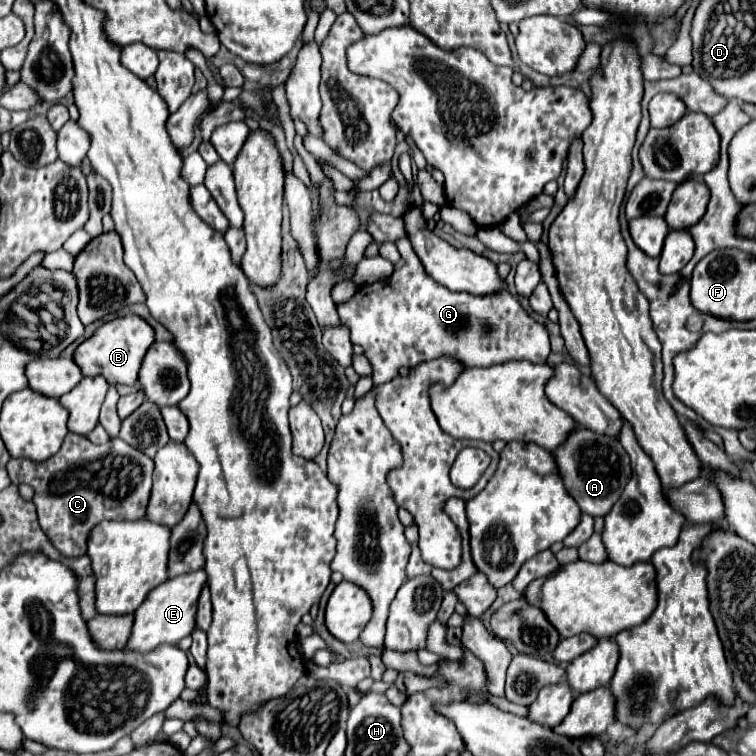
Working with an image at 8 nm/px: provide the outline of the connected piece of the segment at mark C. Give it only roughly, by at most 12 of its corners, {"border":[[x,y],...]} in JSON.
{"border":[[69,433],[47,461],[11,459],[67,557],[105,519],[141,519],[153,459]]}

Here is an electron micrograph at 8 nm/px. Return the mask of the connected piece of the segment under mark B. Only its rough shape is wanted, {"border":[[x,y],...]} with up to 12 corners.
{"border":[[129,313],[75,351],[83,375],[133,385],[153,327]]}

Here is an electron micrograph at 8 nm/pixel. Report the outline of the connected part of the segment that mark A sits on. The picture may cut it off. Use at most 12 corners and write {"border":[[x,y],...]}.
{"border":[[581,427],[551,451],[567,493],[607,515],[631,477],[617,439]]}

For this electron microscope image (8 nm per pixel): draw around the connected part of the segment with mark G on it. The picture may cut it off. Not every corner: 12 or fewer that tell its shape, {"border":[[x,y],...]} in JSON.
{"border":[[403,267],[337,307],[387,383],[401,367],[545,363],[549,331],[509,293]]}

